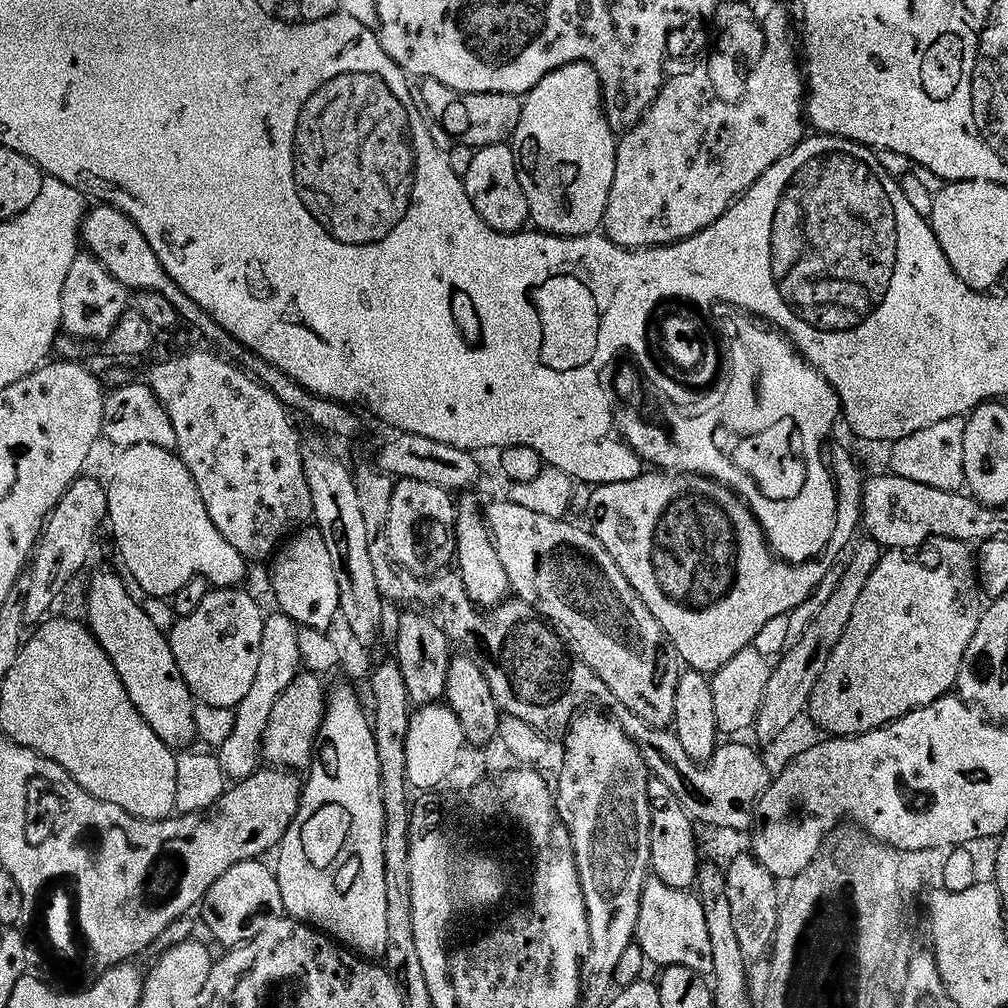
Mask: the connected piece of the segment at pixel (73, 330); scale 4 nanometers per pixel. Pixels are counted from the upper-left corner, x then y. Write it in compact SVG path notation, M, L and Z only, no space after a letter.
M91 254L77 255L70 274L66 274L66 286L62 294L62 328L67 335L82 342L87 340L107 341L116 323L129 311L130 292L110 270Z

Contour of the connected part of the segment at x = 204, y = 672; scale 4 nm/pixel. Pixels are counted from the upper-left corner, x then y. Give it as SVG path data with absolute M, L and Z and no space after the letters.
M237 586L209 591L192 614L171 625L172 653L200 704L235 710L257 677L266 612L244 590Z

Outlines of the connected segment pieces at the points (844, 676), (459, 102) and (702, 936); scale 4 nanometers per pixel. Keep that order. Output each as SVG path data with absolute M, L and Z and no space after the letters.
M934 536L927 540L921 548L915 550L905 550L903 548L893 548L885 551L880 556L877 568L870 575L870 580L866 583L866 588L862 590L862 596L858 600L857 606L854 607L853 617L850 618L846 626L845 633L841 641L838 642L837 648L830 654L826 668L818 678L817 685L814 686L813 694L809 699L807 706L807 715L812 715L812 720L818 727L832 738L855 738L864 736L868 732L873 732L879 728L884 728L888 724L893 724L896 720L902 719L903 716L909 716L915 708L925 708L930 706L934 701L941 700L949 695L957 687L960 678L960 667L966 658L966 650L970 642L974 642L974 634L980 625L982 615L981 586L978 583L977 561L974 559L974 552L968 548L969 545L963 540L951 540Z
M423 79L418 94L422 104L434 114L442 113L442 124L454 138L464 139L470 148L482 149L494 144L507 143L521 121L523 101L510 94L497 92L458 93L437 79Z
M655 878L644 885L635 943L644 953L645 961L652 963L653 960L659 966L686 966L701 974L711 974L714 970L710 926L706 922L706 910L699 895L682 888L671 888Z

